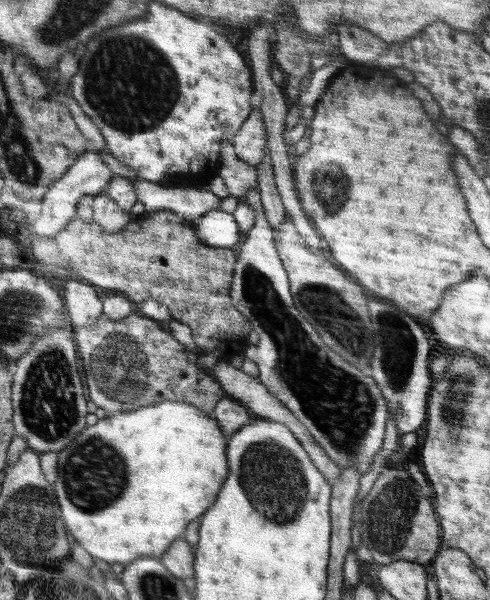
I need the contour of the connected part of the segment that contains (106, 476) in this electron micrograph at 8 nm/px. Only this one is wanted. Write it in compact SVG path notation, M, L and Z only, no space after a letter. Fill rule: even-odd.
M164 401L160 405L150 405L150 407L140 409L140 411L118 413L118 415L112 415L112 417L100 419L92 427L86 427L66 449L57 453L58 479L56 479L56 485L53 488L59 501L62 519L68 535L71 539L77 540L92 557L98 557L98 559L110 561L110 563L128 565L138 558L160 557L170 547L172 541L182 537L186 526L196 518L200 519L203 513L206 513L206 510L211 507L212 502L216 501L217 493L220 493L220 487L222 487L222 483L228 475L227 441L228 437L222 433L218 422L212 415L200 411L197 407L185 401ZM92 461L94 461L94 515L92 515Z

